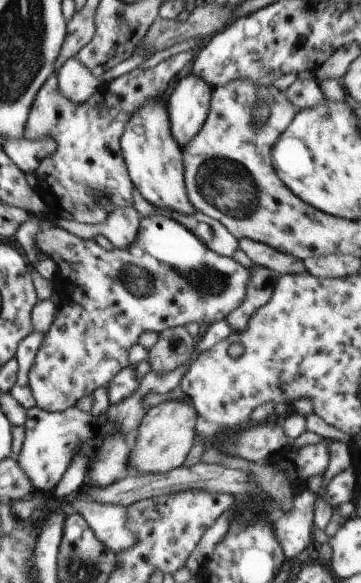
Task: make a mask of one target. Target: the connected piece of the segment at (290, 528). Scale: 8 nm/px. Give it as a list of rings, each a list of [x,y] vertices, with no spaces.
[[[306,489],[295,494],[291,511],[281,512],[273,518],[273,531],[283,548],[287,560],[295,559],[311,541],[311,523],[317,495]]]

